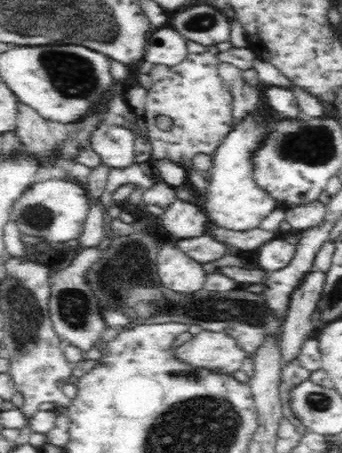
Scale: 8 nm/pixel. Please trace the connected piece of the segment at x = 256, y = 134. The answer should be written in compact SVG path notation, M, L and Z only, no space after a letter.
M254 112L243 123L231 130L213 153L214 168L209 172L208 187L201 194L201 205L210 225L236 232L260 229L262 220L276 209L276 202L260 191L252 181L252 165L249 162L254 148L264 136L264 126L269 117Z

